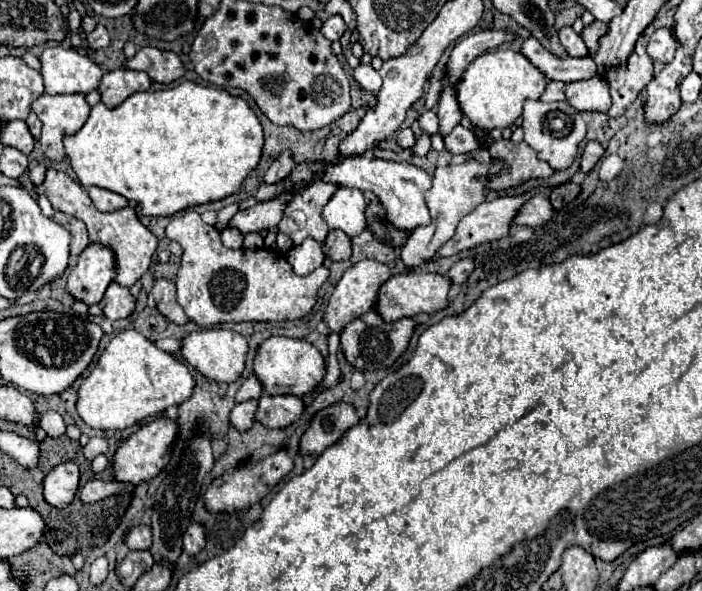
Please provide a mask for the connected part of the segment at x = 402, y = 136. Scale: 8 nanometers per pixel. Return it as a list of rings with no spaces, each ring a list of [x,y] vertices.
[[[410,128],[398,130],[398,134],[396,134],[396,142],[398,142],[402,148],[412,148],[412,144],[416,142],[416,138],[414,138],[414,132],[412,132]]]

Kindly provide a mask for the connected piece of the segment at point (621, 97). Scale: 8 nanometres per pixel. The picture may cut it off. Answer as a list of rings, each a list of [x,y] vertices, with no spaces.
[[[638,38],[636,48],[626,64],[606,68],[604,78],[610,86],[612,96],[612,106],[606,114],[610,118],[618,118],[630,108],[640,90],[652,80],[652,60],[646,54],[646,38]]]

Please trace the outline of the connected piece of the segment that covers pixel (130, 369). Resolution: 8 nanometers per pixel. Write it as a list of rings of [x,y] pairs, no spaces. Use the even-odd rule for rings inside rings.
[[[124,330],[124,332],[120,332],[118,336],[112,338],[112,342],[106,346],[102,356],[98,358],[98,362],[90,370],[90,374],[80,384],[76,408],[78,408],[80,418],[92,428],[98,428],[98,430],[126,430],[126,428],[138,424],[144,418],[162,414],[168,406],[182,404],[184,400],[188,400],[192,396],[194,386],[196,386],[196,382],[194,382],[194,378],[192,378],[192,374],[190,374],[190,370],[184,362],[180,362],[172,354],[160,350],[152,340],[148,340],[140,332]]]

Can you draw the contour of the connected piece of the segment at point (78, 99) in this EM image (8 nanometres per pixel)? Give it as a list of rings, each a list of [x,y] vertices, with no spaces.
[[[42,94],[32,102],[32,110],[42,120],[40,144],[44,154],[54,162],[66,160],[62,140],[64,136],[76,134],[90,112],[84,94]]]

